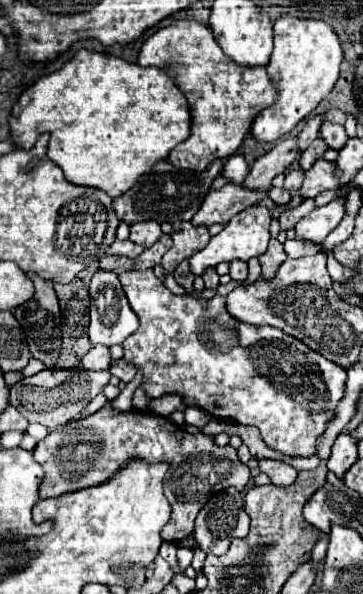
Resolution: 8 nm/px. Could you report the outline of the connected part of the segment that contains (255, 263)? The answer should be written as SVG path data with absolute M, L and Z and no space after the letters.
M250 259L250 261L248 261L248 267L250 267L250 275L248 275L248 279L243 282L231 280L228 284L226 284L230 285L230 283L232 283L232 289L230 289L230 291L240 285L248 285L252 283L254 279L258 279L258 275L260 275L260 261L258 261L258 259Z

